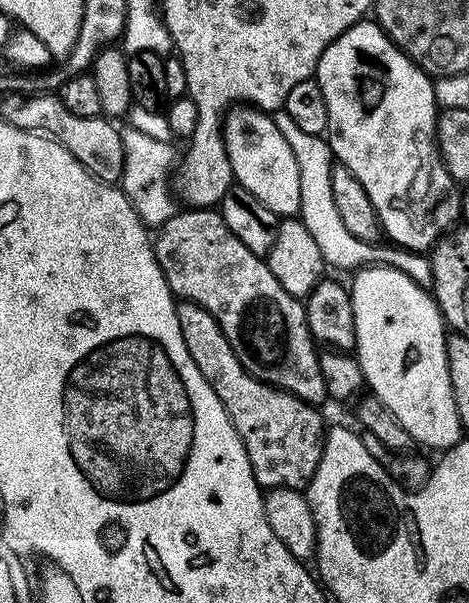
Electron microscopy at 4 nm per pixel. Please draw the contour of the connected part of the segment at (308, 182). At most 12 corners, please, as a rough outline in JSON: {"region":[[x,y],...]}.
{"region":[[276,120],[300,169],[300,219],[327,266],[387,265],[433,290],[426,253],[361,241],[332,200],[325,136]]}

